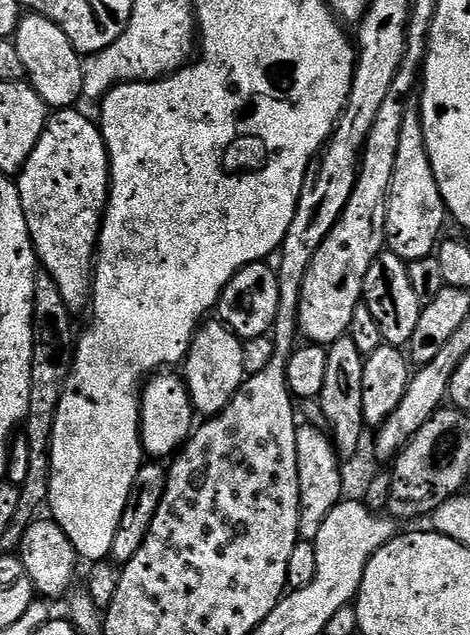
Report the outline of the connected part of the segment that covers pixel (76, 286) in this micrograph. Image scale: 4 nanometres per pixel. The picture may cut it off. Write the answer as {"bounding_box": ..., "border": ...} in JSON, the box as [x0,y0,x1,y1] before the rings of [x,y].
{"bounding_box":[16,107,110,315],"border":[[[74,107],[60,109],[47,120],[44,135],[40,143],[36,143],[36,151],[28,155],[28,163],[24,163],[16,177],[24,219],[28,223],[28,235],[34,244],[39,266],[52,275],[56,287],[60,287],[60,296],[74,315],[79,315],[85,309],[87,312],[92,301],[98,232],[102,230],[102,215],[110,200],[110,156],[101,128],[78,111]]]}

